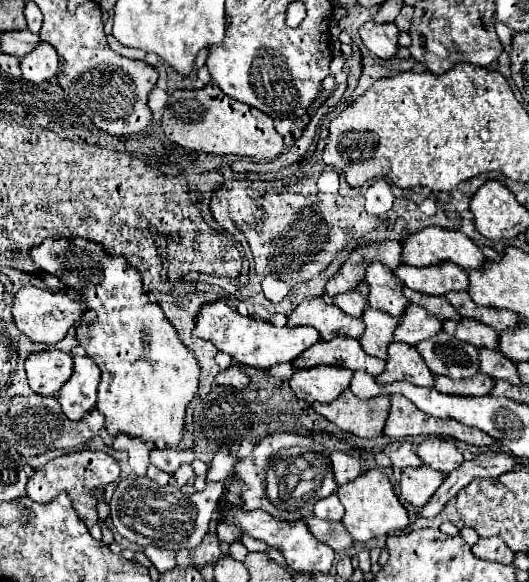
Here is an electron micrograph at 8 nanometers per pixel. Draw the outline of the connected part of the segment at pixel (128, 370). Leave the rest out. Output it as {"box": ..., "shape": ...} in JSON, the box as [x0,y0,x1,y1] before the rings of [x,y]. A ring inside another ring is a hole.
{"box":[30,236,200,448],"shape":[[[50,236],[40,246],[34,246],[30,250],[30,258],[34,260],[34,264],[38,264],[38,270],[62,278],[64,286],[72,290],[82,304],[86,304],[86,318],[80,322],[80,328],[76,328],[76,338],[88,356],[74,356],[74,374],[62,386],[58,396],[62,412],[70,420],[80,420],[88,410],[96,406],[106,416],[106,430],[112,436],[124,432],[130,436],[138,436],[142,440],[164,444],[168,448],[178,446],[184,430],[186,404],[194,398],[198,390],[200,366],[194,354],[188,348],[184,348],[184,344],[178,340],[176,330],[164,316],[160,304],[150,302],[148,294],[142,288],[138,268],[126,264],[124,256],[110,256],[106,250],[102,250],[98,242],[90,242],[80,236],[76,238]]]}

